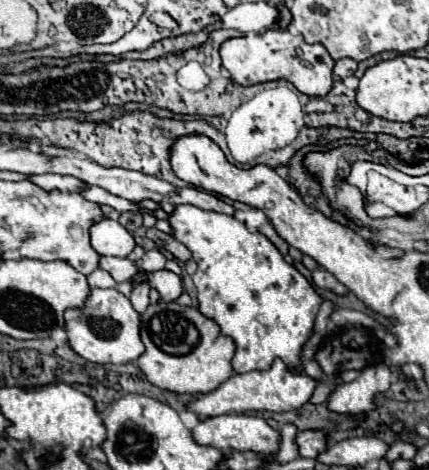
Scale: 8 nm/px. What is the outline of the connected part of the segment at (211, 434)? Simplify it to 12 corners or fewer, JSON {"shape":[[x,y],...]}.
{"shape":[[221,414],[191,430],[201,446],[275,454],[281,436],[263,418]]}

